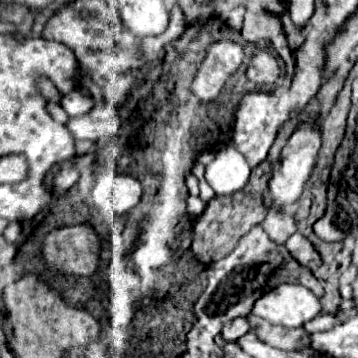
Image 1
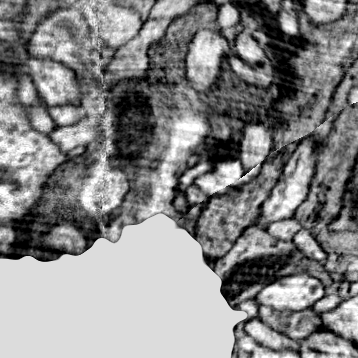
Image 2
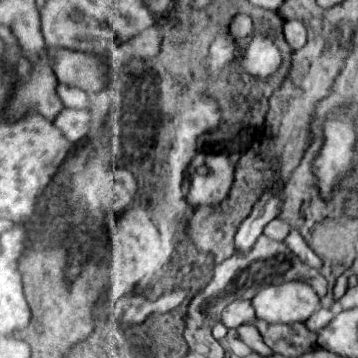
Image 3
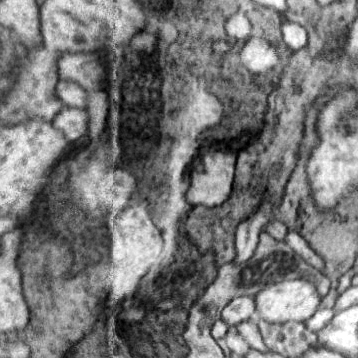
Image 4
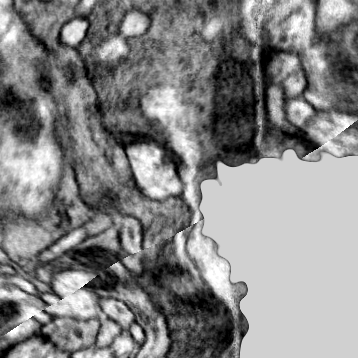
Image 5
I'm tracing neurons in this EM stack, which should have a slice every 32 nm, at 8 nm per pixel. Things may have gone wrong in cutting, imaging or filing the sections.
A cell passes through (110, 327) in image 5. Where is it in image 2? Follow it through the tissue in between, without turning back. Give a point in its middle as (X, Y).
(257, 328)

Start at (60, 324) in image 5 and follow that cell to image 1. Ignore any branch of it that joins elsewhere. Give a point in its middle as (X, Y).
(289, 340)

